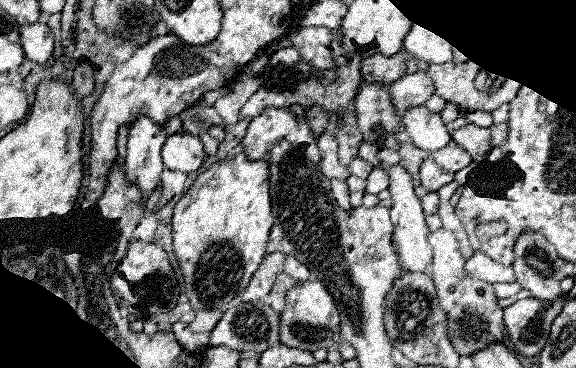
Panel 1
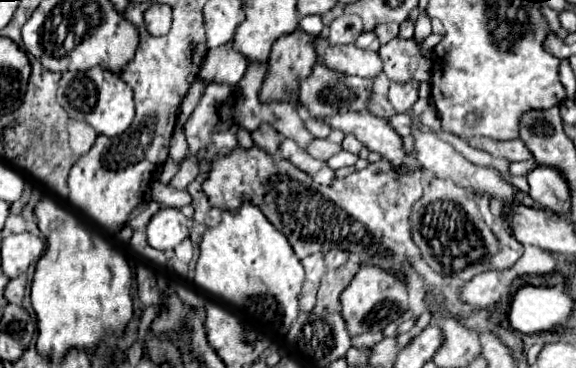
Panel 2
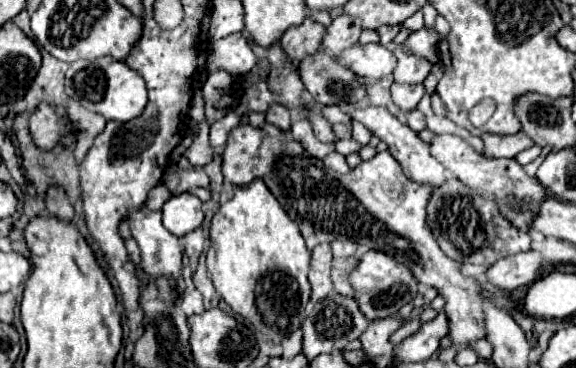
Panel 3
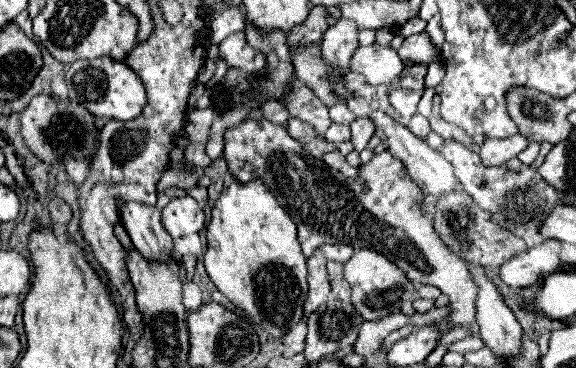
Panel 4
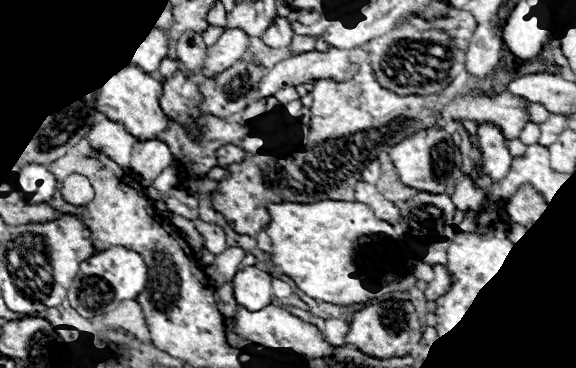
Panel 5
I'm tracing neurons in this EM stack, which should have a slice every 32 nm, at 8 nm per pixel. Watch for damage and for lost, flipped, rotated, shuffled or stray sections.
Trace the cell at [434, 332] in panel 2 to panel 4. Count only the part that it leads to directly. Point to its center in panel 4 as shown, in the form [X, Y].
[415, 349]

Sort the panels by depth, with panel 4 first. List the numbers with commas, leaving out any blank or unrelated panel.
4, 1, 3, 5, 2

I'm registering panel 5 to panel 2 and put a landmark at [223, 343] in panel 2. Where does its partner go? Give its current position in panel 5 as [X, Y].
[390, 346]

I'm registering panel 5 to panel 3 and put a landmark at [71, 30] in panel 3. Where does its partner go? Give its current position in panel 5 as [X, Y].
[39, 278]

